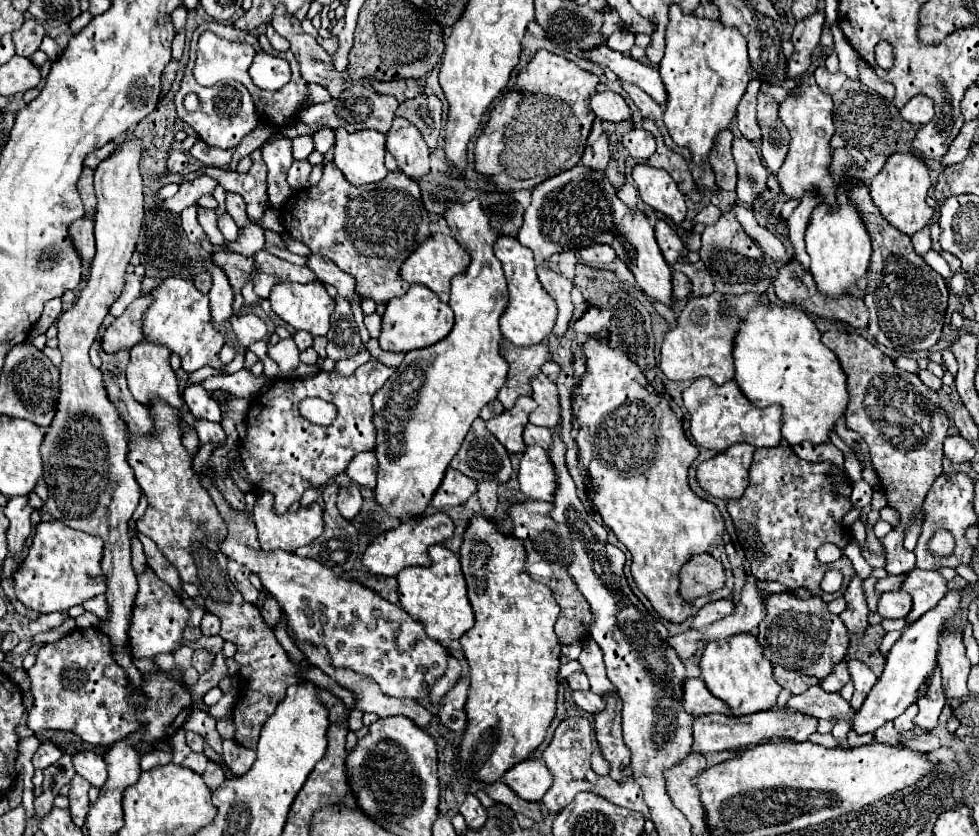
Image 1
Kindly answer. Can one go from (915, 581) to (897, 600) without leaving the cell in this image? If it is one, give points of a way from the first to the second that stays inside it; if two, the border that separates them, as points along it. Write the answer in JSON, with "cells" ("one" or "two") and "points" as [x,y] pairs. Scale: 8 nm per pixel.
{"cells":"two","points":[[901,590],[906,591],[906,593],[909,593],[913,601],[912,610],[908,613],[908,615],[906,615],[905,619]]}

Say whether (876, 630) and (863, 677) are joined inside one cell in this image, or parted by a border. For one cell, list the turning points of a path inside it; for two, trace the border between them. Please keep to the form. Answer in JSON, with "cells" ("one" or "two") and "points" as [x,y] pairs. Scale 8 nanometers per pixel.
{"cells":"two","points":[[847,656],[849,658],[856,658],[857,660],[863,661],[877,676],[879,676]]}

